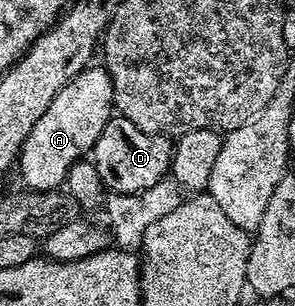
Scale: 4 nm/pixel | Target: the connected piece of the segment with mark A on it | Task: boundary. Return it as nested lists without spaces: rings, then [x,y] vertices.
[[[89,64],[60,89],[54,100],[50,100],[50,108],[42,112],[38,124],[30,128],[30,136],[26,136],[18,159],[23,185],[29,191],[60,190],[71,165],[92,151],[98,136],[102,136],[102,128],[106,128],[113,116],[112,81],[108,71],[103,65]]]

